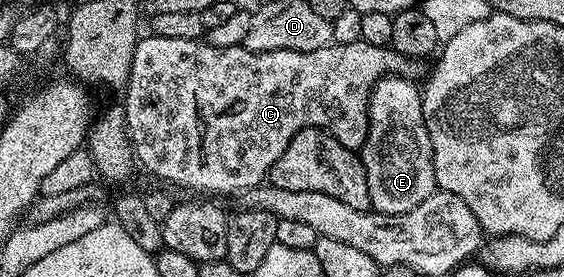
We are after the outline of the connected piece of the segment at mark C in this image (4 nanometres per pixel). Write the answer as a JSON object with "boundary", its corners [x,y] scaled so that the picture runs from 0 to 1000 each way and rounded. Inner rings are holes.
{"boundary":[[[264,119],[261,134],[245,137],[243,170],[236,184],[236,217],[229,253],[229,289],[218,307],[222,329],[222,455],[229,466],[229,505],[236,513],[236,552],[245,592],[250,588],[271,632],[294,646],[300,661],[310,661],[317,675],[330,675],[335,690],[372,690],[378,704],[413,704],[433,697],[447,675],[461,675],[472,657],[480,596],[502,567],[516,495],[546,458],[566,458],[578,473],[601,523],[608,523],[617,545],[638,549],[647,516],[647,477],[654,466],[654,332],[663,307],[681,285],[684,271],[730,274],[734,231],[716,199],[697,181],[695,170],[674,170],[672,162],[651,162],[644,152],[626,159],[582,155],[573,177],[551,177],[550,184],[441,184],[433,170],[383,170],[367,148],[346,141],[305,141],[303,134],[282,134]]]}

